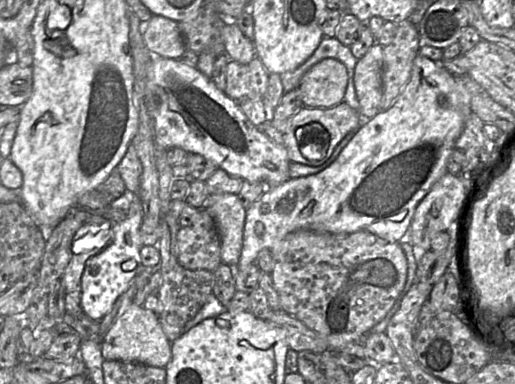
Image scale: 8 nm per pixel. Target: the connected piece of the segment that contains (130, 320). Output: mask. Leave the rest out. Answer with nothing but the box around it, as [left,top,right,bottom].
[101,302,171,368]

